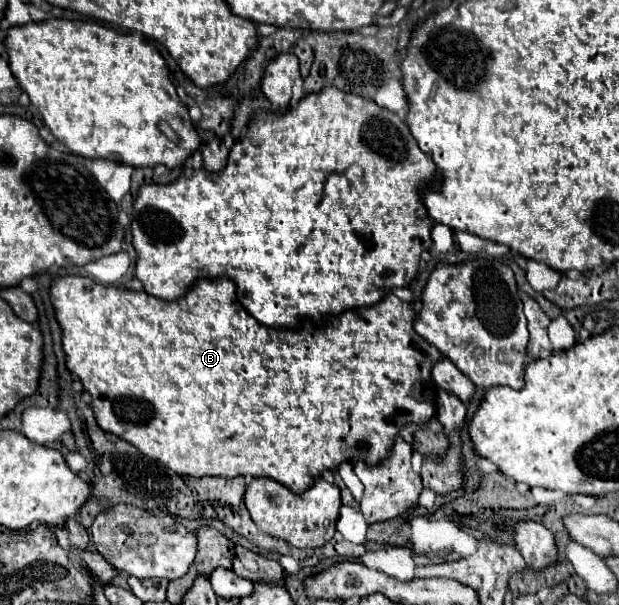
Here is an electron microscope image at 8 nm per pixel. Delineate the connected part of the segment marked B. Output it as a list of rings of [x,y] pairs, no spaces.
[[[64,276],[56,278],[50,288],[50,298],[56,308],[56,318],[62,326],[62,346],[66,352],[66,366],[74,378],[84,384],[84,390],[92,394],[92,410],[100,428],[106,432],[120,436],[122,440],[134,444],[142,454],[150,456],[152,460],[162,462],[170,470],[194,478],[204,476],[220,476],[220,478],[236,478],[236,476],[266,476],[272,478],[294,494],[306,492],[316,478],[324,472],[336,470],[344,462],[364,462],[376,466],[384,462],[396,442],[396,436],[404,424],[428,424],[436,412],[436,384],[432,382],[432,366],[444,358],[444,354],[420,338],[414,330],[416,310],[394,296],[392,292],[386,294],[378,304],[348,310],[340,316],[332,316],[326,326],[316,328],[312,324],[302,326],[300,330],[276,330],[260,324],[254,316],[248,316],[244,306],[236,300],[236,286],[232,280],[198,280],[186,296],[180,300],[160,300],[146,292],[134,292],[128,288],[104,286],[94,282],[92,278],[82,276]]]

